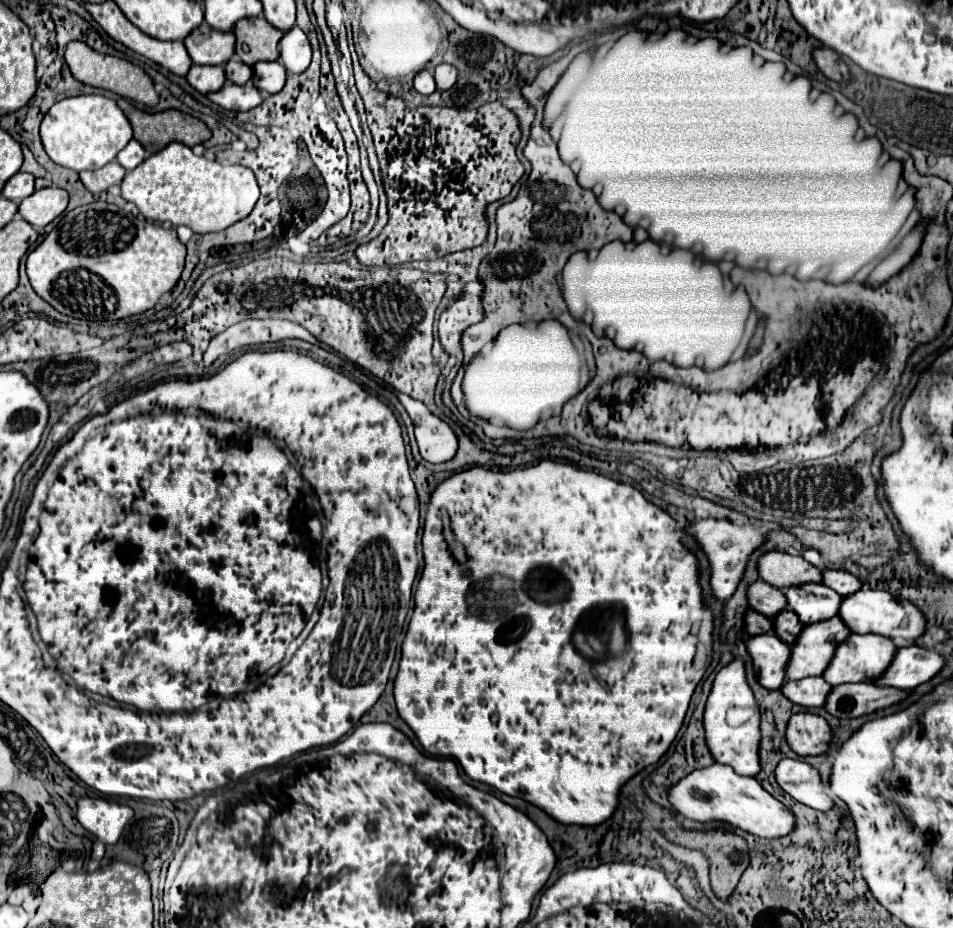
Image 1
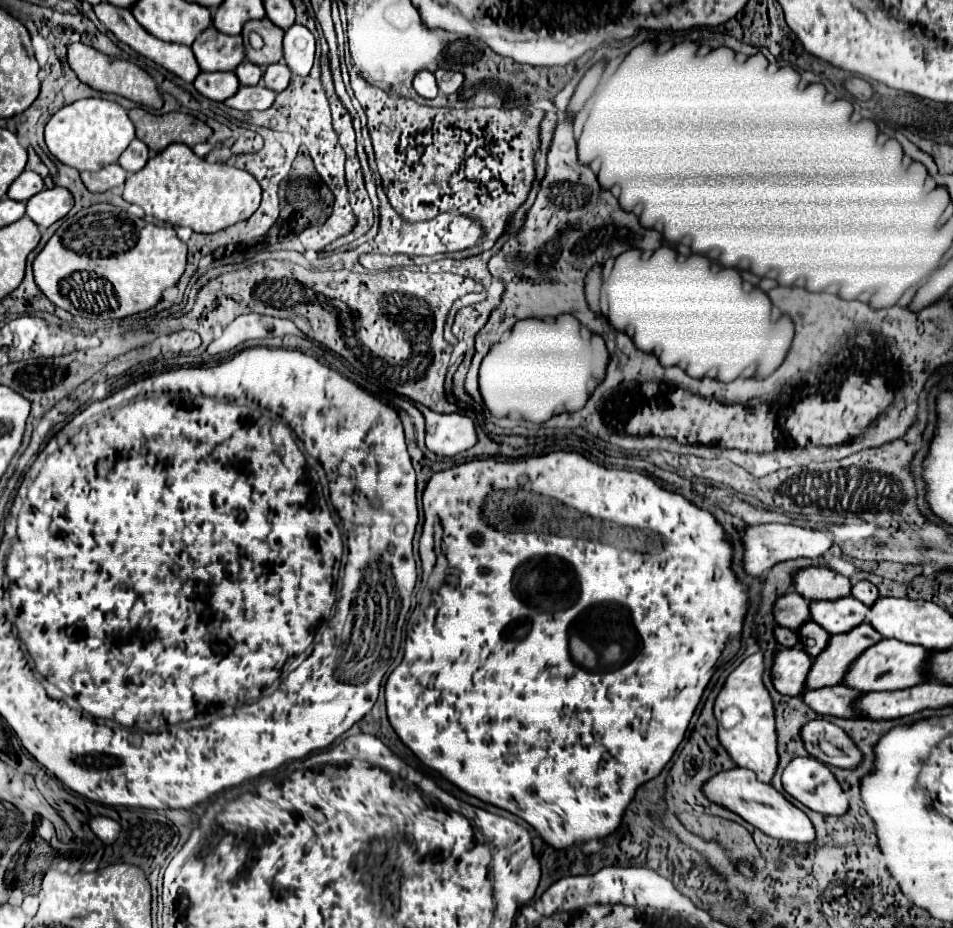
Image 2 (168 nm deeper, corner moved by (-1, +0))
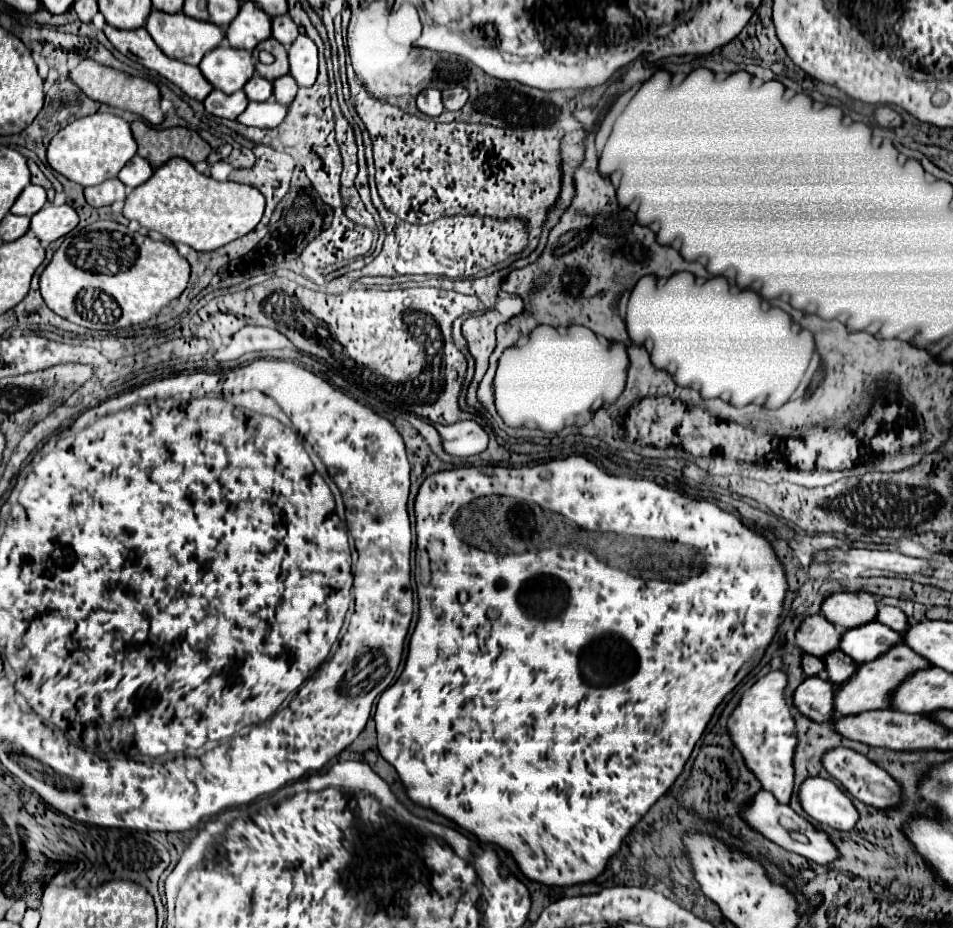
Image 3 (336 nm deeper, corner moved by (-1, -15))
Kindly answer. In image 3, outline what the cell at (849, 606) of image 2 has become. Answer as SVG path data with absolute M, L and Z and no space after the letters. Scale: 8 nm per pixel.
M868 623L852 631L844 631L842 651L852 655L858 663L868 663L888 653L894 645L902 643L902 635L884 623Z

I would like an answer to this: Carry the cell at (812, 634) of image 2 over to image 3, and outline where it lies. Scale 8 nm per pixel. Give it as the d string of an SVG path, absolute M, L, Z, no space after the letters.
M834 651L832 655L828 655L828 659L824 659L824 663L828 663L830 683L834 683L836 687L844 685L858 671L858 663L850 655L846 655L842 651Z

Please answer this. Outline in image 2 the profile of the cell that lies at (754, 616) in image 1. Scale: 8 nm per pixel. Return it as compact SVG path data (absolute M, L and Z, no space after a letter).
M782 626L774 628L774 638L780 646L788 646L788 648L792 648L800 642L800 640L796 640L796 632L792 632L790 628L782 628Z

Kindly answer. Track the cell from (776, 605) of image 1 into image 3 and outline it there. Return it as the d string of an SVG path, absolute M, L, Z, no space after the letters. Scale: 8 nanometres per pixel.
M822 615L806 617L796 633L798 647L814 657L826 657L840 649L842 633Z

